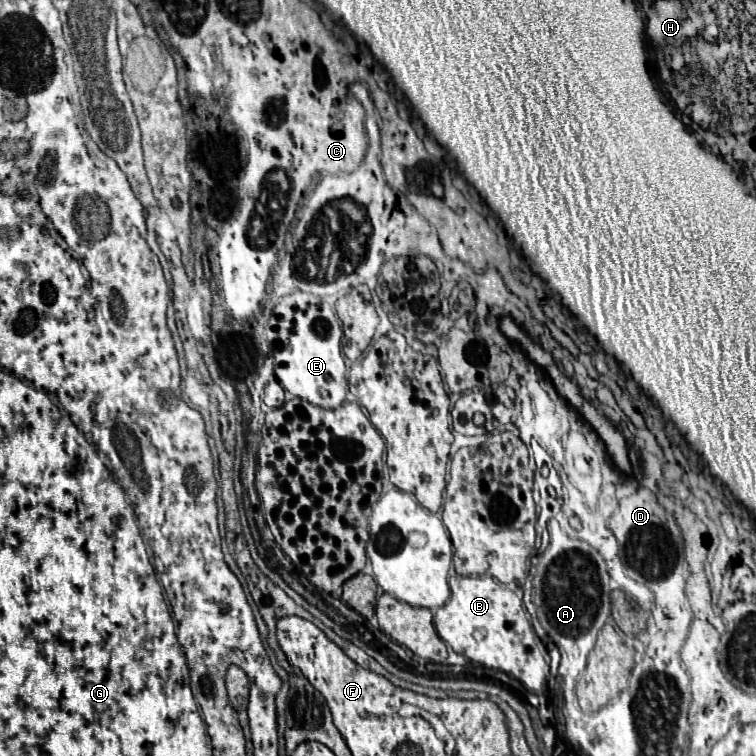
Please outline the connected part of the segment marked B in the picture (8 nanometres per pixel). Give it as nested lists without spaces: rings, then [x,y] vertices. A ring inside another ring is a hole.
[[[490,576],[450,578],[450,600],[436,610],[430,610],[434,617],[434,628],[438,636],[456,652],[472,662],[486,668],[506,672],[520,680],[528,690],[542,694],[546,690],[548,654],[542,640],[536,636],[530,616],[522,600],[508,590],[504,584]]]

